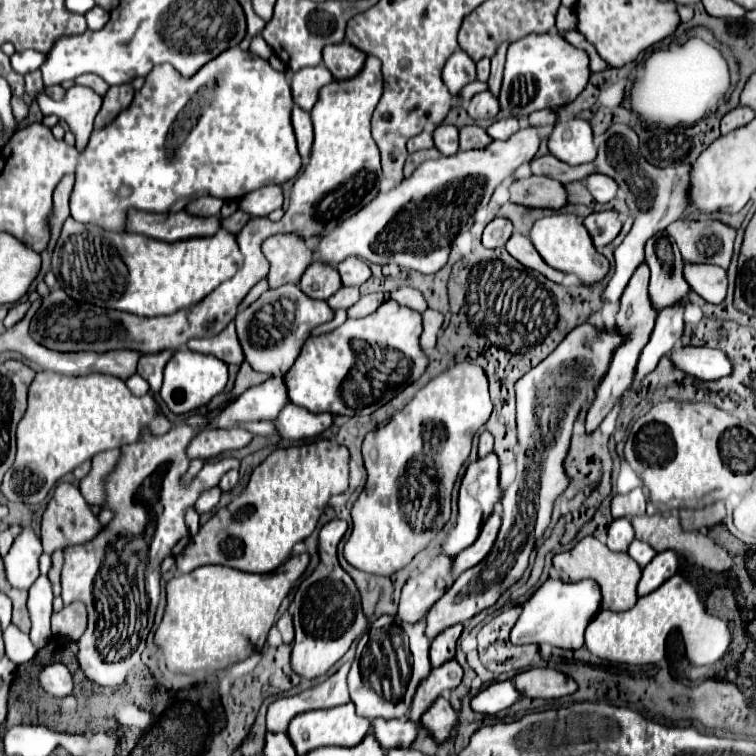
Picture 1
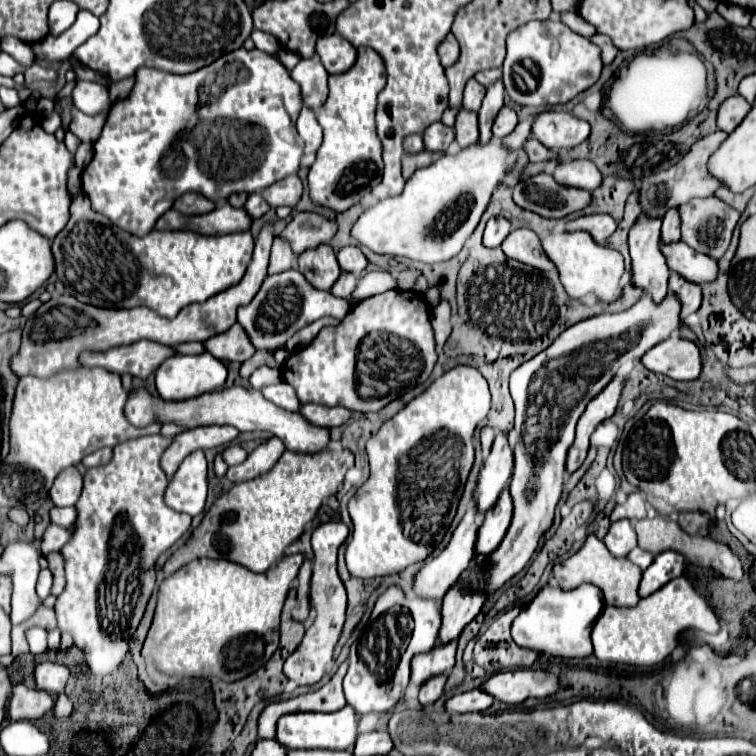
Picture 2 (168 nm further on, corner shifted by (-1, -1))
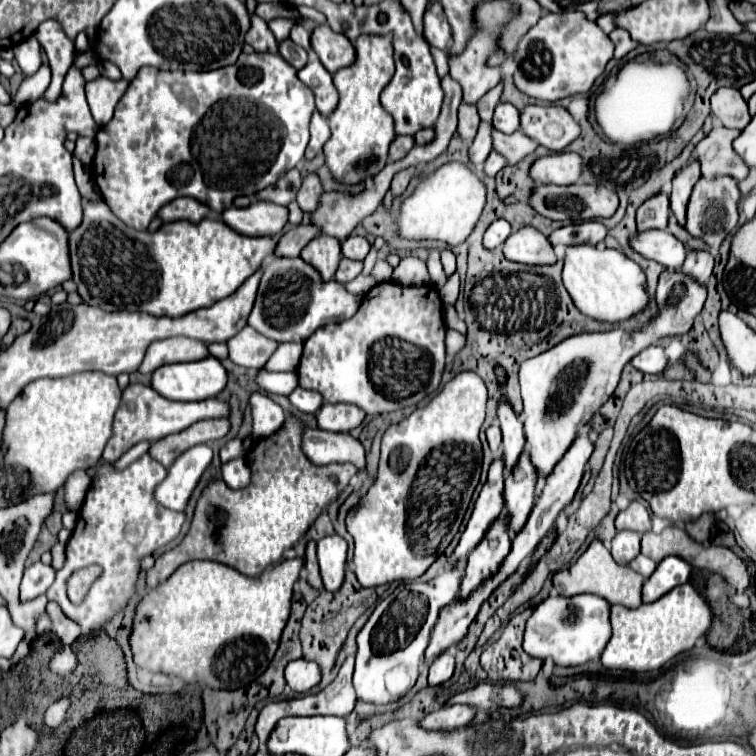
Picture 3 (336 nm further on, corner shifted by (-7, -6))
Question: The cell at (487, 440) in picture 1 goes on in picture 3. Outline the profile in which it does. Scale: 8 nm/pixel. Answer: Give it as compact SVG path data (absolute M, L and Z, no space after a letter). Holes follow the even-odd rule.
M492 425L486 430L486 437L494 459L502 456L502 434L499 425Z

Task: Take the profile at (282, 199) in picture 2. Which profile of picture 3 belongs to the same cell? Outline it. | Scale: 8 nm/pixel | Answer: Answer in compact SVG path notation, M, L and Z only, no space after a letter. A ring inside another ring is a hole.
M312 173L312 175L304 177L296 201L298 201L298 205L300 205L306 213L312 213L312 211L316 211L316 205L320 205L322 193L324 193L324 189L322 189L320 177L318 177L316 173Z

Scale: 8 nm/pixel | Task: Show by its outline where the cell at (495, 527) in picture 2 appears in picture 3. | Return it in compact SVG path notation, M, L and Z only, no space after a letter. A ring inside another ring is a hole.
M528 451L520 455L516 469L506 477L504 491L504 515L508 515L510 533L518 533L528 519L534 505L534 489L536 489L536 467L532 465Z

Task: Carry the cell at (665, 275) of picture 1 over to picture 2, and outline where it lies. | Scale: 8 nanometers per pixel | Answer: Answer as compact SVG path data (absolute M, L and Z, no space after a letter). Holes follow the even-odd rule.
M672 208L666 212L662 220L662 232L660 232L660 244L672 244L680 240L680 218L678 210Z

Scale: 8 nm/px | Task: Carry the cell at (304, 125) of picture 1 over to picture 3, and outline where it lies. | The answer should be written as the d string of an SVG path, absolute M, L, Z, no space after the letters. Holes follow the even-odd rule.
M314 111L312 121L310 121L310 143L306 147L306 159L314 159L322 151L328 137L330 137L330 129L328 129L326 117Z

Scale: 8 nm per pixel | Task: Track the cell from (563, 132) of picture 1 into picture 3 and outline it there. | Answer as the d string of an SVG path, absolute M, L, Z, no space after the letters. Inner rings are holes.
M526 105L520 113L520 127L550 151L562 151L580 135L580 125L560 105Z

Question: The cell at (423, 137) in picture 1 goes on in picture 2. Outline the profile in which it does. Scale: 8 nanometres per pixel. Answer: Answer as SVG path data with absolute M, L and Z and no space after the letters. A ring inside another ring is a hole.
M412 134L404 140L404 148L406 152L422 152L424 150L424 140L420 134Z

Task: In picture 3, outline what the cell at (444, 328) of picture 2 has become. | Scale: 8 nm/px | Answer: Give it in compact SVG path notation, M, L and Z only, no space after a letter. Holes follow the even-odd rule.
M448 329L448 333L446 333L446 351L448 351L448 357L454 357L464 347L464 343L466 343L464 335L460 335L454 329Z

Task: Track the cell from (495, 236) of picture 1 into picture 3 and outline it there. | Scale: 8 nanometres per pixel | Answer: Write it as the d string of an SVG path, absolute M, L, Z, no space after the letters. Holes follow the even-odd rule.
M496 219L496 221L486 229L486 233L484 233L484 247L488 247L488 249L500 247L500 245L508 239L510 233L512 233L512 229L510 229L508 221L506 221L506 219Z

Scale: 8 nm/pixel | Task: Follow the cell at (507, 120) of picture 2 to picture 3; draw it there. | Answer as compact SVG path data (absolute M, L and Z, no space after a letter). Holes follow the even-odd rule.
M498 103L494 109L494 127L502 133L514 133L520 125L520 111L510 103Z

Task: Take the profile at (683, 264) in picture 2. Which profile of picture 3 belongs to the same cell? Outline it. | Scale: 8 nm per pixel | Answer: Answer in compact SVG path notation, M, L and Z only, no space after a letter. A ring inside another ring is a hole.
M648 229L644 233L636 231L628 239L628 245L642 257L658 261L666 269L678 269L686 259L686 247L666 229Z

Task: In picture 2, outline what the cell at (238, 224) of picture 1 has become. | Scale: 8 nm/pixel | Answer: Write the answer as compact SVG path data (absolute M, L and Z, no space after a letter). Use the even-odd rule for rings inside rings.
M250 194L244 210L246 210L252 218L260 218L260 216L264 216L264 214L270 210L270 206L264 202L264 198L262 198L260 194Z

